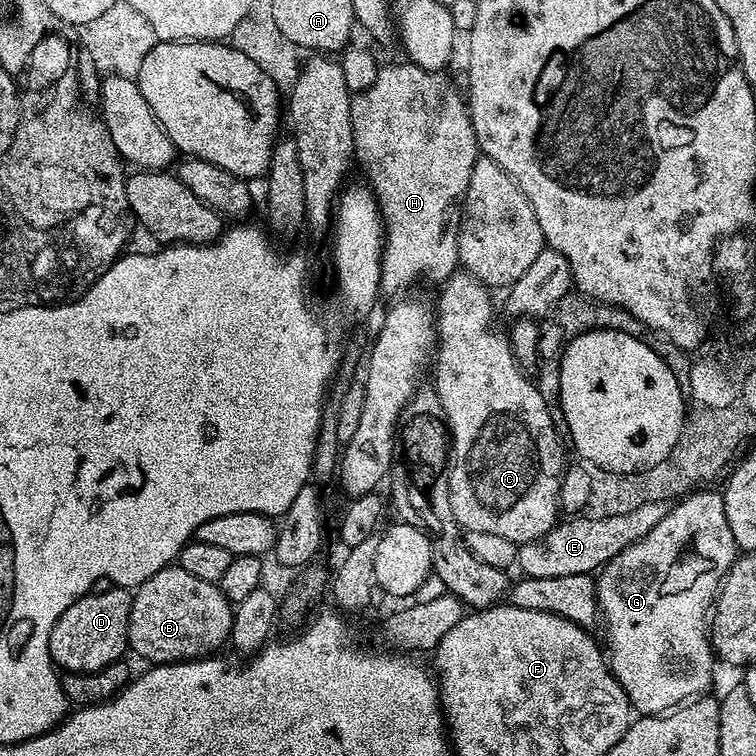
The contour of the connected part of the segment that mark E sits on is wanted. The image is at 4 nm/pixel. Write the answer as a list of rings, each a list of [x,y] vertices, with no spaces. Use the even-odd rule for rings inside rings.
[[[670,500],[656,501],[639,506],[628,514],[619,514],[618,517],[592,517],[589,514],[580,514],[575,518],[564,518],[568,520],[561,519],[549,532],[542,534],[542,538],[517,547],[515,571],[520,571],[521,577],[529,576],[530,578],[566,578],[570,574],[595,573],[612,561],[622,550],[626,550],[626,546],[646,538],[646,534],[650,534],[650,530],[654,530],[654,526],[658,526],[658,522],[666,518],[666,514],[670,514],[673,506],[673,501]]]

